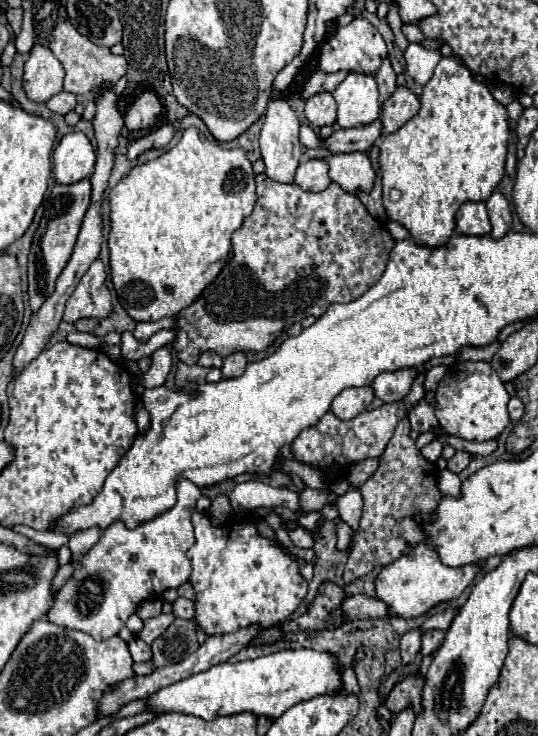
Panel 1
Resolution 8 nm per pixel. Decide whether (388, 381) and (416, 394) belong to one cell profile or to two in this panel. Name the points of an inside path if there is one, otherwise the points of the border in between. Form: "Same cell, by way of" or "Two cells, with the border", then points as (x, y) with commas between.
Two cells, with the border (403, 401), (403, 399), (410, 393), (413, 381), (416, 380), (417, 373), (419, 373), (420, 370)

